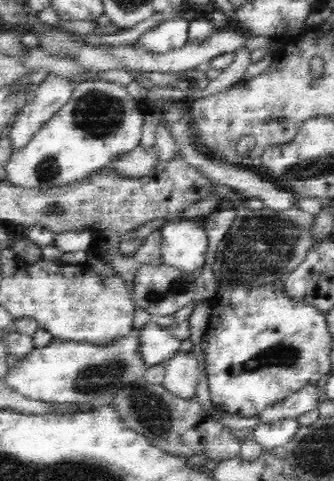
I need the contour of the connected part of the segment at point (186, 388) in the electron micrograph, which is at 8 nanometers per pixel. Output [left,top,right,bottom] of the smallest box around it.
[163,351,202,398]

